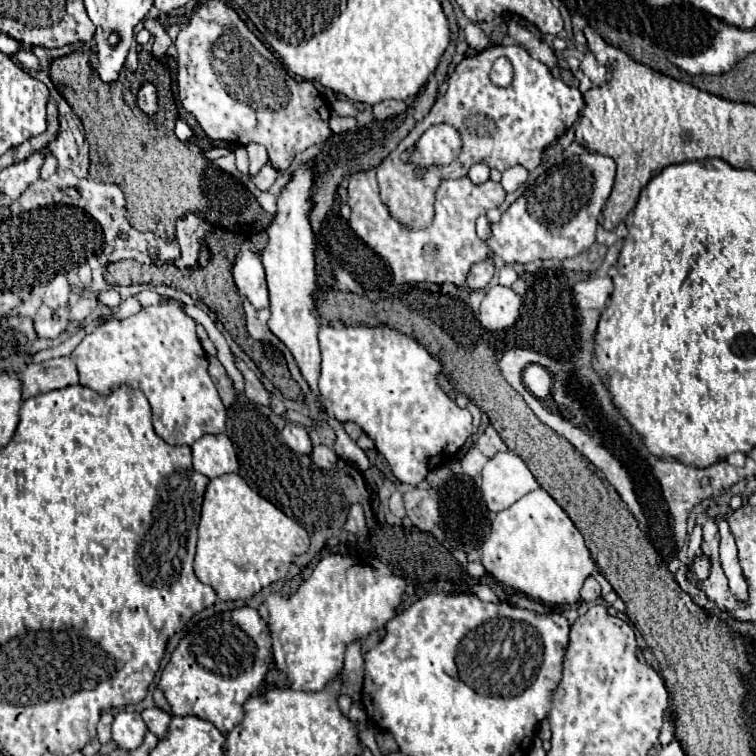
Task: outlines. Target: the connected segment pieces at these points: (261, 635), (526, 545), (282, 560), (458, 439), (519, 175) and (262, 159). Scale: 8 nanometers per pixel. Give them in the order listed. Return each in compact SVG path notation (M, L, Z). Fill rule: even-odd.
M240 607L200 621L174 649L160 675L158 687L164 691L174 715L196 715L212 721L226 733L242 719L242 705L262 683L268 663L272 637L268 625L256 609Z
M536 489L516 501L512 507L500 511L492 523L490 537L482 545L482 565L500 583L526 593L530 599L540 599L552 605L576 605L580 601L580 587L596 569L580 531L574 527L562 507L544 491Z
M238 473L220 475L210 481L202 503L202 517L198 525L198 547L194 559L196 577L202 583L210 585L222 601L236 601L236 599L248 601L264 587L288 575L288 569L296 561L296 557L306 553L308 549L306 535L308 533L304 531L302 525L286 517L278 507L274 507L270 501L266 501L256 491L252 491Z
M322 325L318 331L318 341L320 341L320 353L322 353L322 371L320 371L320 399L324 401L324 407L328 409L330 415L334 415L338 421L342 423L356 423L362 427L362 431L376 443L376 449L380 451L380 455L388 461L394 477L402 483L408 485L418 485L420 481L426 479L428 469L434 469L438 465L444 465L450 461L450 457L466 443L466 439L472 435L472 415L468 409L460 409L438 385L438 375L442 373L442 361L438 357L434 357L424 345L420 345L418 341L414 341L412 337L404 335L402 331L396 331L392 327L368 327L368 325L344 325L344 327L332 327L332 325Z
M510 167L510 169L506 169L504 173L502 173L502 187L508 191L508 193L512 193L512 191L516 191L524 181L528 179L528 171L524 169L524 167Z
M248 143L246 151L248 151L248 161L250 161L250 173L254 175L254 173L258 173L268 163L268 153L258 143Z

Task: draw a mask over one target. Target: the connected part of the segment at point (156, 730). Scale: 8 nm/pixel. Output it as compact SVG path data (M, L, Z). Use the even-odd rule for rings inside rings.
M152 707L152 709L144 709L142 711L142 719L146 721L148 729L158 737L158 739L164 739L166 737L166 727L170 723L170 715L158 707Z

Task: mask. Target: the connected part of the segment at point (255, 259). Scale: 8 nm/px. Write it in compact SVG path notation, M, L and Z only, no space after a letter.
M244 251L234 269L234 283L238 287L238 293L246 297L254 309L266 309L268 307L268 289L266 289L266 277L264 267L258 253Z

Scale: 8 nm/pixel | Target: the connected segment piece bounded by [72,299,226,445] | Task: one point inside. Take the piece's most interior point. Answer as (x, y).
(157, 351)

